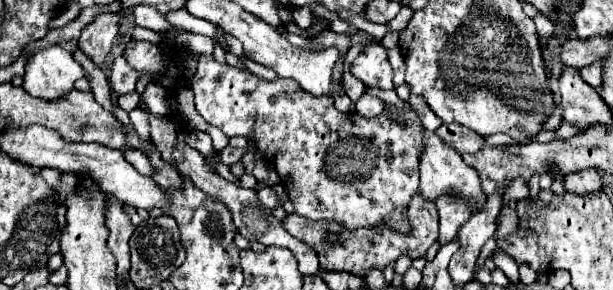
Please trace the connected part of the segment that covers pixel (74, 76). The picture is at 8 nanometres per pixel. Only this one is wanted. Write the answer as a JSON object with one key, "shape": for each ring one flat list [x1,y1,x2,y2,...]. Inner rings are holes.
{"shape":[[51,46,37,50,25,66,23,88,35,98,59,100,73,90,73,84,85,76,83,66,71,52]]}

